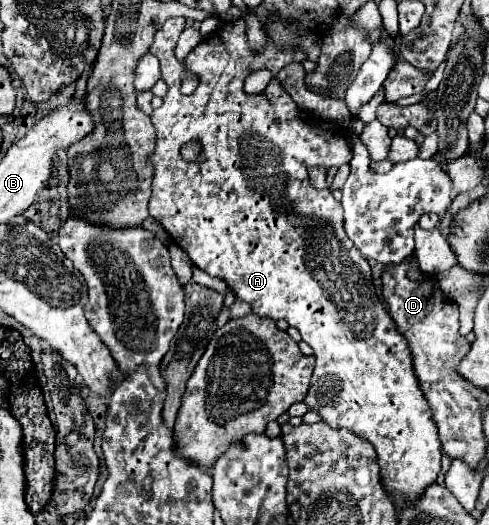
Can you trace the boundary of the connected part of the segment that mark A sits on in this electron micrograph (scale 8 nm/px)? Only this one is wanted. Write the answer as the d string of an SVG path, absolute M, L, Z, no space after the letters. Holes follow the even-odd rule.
M169 18L155 34L155 42L151 46L151 54L159 58L161 62L161 78L165 80L165 84L169 86L169 92L167 96L163 98L163 106L153 110L151 114L151 122L157 130L157 138L155 138L155 150L153 154L149 156L149 162L153 166L153 184L151 184L151 200L149 200L149 214L167 230L167 234L171 236L171 240L175 244L179 244L187 254L189 258L193 260L193 264L197 268L201 268L203 272L207 272L209 276L217 276L217 278L223 278L227 282L227 286L233 290L233 294L251 304L253 306L253 312L261 317L268 317L275 321L287 320L290 327L295 327L299 332L301 332L301 338L313 348L313 356L315 356L315 370L313 370L313 378L311 378L311 386L309 386L309 392L305 396L305 404L309 406L309 410L317 412L321 416L321 422L325 422L329 428L347 428L351 432L355 432L359 438L367 440L375 452L377 452L377 464L381 468L381 482L387 490L387 494L393 498L393 504L397 508L403 508L403 506L409 506L411 502L417 502L423 492L435 484L439 472L441 472L441 458L443 458L443 448L441 448L441 440L439 440L439 434L437 434L437 424L433 420L433 412L431 412L431 406L419 386L419 380L417 380L417 374L415 374L415 368L413 368L413 358L411 358L411 350L409 350L409 342L399 334L397 330L397 324L393 322L393 318L389 316L389 312L385 310L385 306L379 302L377 298L377 292L375 292L375 286L373 286L373 278L371 278L371 268L367 264L367 260L359 254L359 250L355 250L355 246L351 246L351 240L347 238L345 230L343 230L343 208L341 208L341 202L335 202L335 198L331 196L331 192L325 188L325 190L317 190L309 184L309 176L307 176L307 170L311 166L325 166L325 168L339 168L341 164L349 162L351 160L351 150L347 146L347 132L345 128L333 124L333 122L323 122L323 120L313 120L313 118L307 118L307 114L303 114L297 104L291 100L291 96L279 86L277 82L277 72L289 64L289 62L303 62L307 56L303 52L281 52L275 48L275 44L271 40L267 40L267 46L261 54L251 54L249 52L249 46L247 46L247 40L245 40L245 22L243 20L237 20L233 24L227 24L223 28L219 28L217 32L213 32L209 38L205 38L187 58L185 62L179 62L175 58L175 44L177 44L177 38L181 34L181 30L185 28L185 18ZM255 70L269 70L273 74L273 78L269 80L267 88L263 94L247 94L243 90L243 84L247 80L247 76ZM183 72L195 72L197 78L199 78L199 86L193 94L185 96L181 92L181 76ZM275 118L279 118L281 122L275 124ZM191 138L197 138L201 140L203 144L203 154L195 160L195 162L185 162L179 154L179 148L189 142Z

